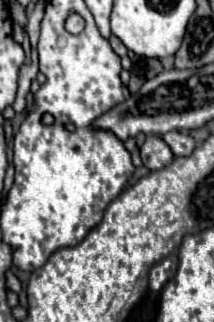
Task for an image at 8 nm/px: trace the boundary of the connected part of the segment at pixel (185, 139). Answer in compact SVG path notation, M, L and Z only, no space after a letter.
M169 131L165 135L161 135L165 139L165 143L171 147L171 151L181 157L181 155L191 155L195 149L195 139L189 133L181 133L181 131Z

